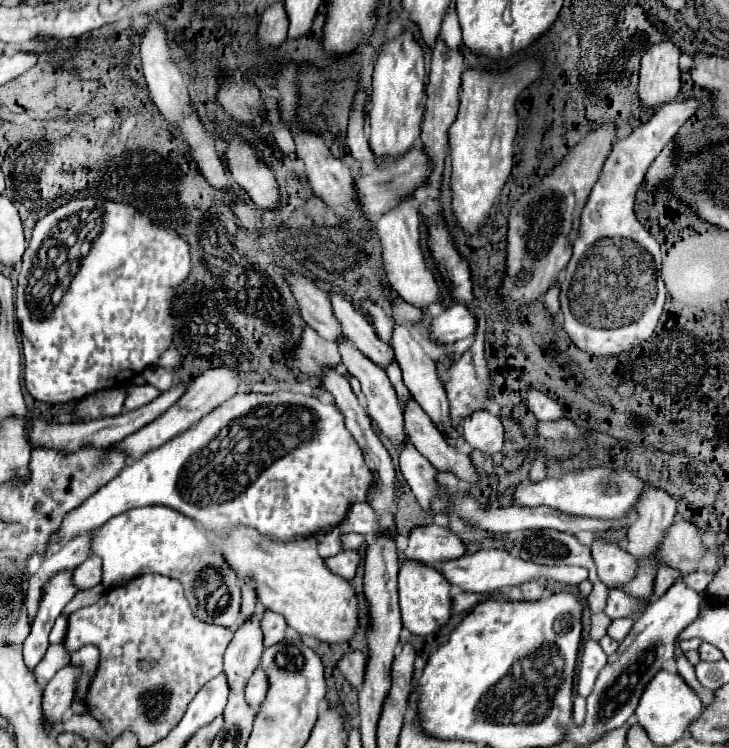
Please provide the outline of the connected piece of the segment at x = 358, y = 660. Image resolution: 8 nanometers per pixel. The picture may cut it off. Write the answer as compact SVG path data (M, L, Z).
M352 651L352 653L346 653L340 663L338 663L338 669L342 671L342 675L356 687L360 689L362 683L364 683L364 673L366 673L366 661L368 657L360 651Z

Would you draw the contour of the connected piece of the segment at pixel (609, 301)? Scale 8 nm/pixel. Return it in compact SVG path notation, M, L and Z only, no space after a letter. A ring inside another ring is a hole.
M696 97L684 101L672 101L658 107L658 111L646 123L636 127L626 139L620 139L614 145L610 159L604 163L600 177L588 195L588 201L580 215L578 237L572 245L574 253L570 263L566 265L564 281L560 283L560 309L564 317L564 331L568 333L568 337L578 349L590 355L612 357L630 351L632 347L642 345L658 325L658 319L664 309L664 299L666 299L666 287L660 277L660 263L662 263L660 245L636 219L632 209L634 195L640 183L644 181L644 173L650 167L650 163L676 135L676 131L696 115L698 109L700 109L700 101Z

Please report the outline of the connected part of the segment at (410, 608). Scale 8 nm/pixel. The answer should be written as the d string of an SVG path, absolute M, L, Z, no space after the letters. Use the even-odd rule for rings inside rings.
M400 559L398 571L398 597L400 597L400 617L402 625L412 635L430 635L444 627L452 615L452 597L450 597L450 583L440 575L438 569L412 561Z

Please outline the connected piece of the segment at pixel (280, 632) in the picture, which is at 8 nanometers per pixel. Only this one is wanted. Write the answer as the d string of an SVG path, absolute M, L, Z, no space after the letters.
M266 611L264 613L264 647L272 647L284 639L286 619L280 613Z

